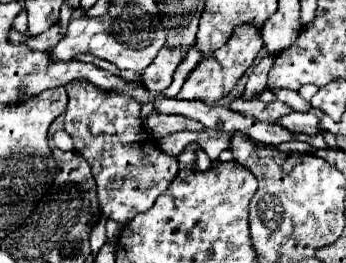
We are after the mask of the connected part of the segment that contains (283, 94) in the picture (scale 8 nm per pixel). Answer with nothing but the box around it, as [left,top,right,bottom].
[271,88,309,112]

